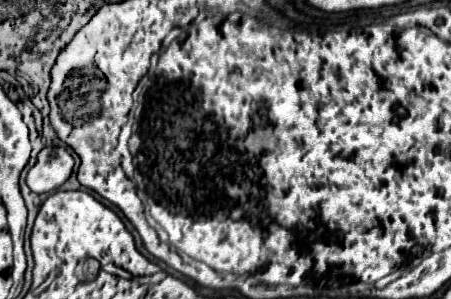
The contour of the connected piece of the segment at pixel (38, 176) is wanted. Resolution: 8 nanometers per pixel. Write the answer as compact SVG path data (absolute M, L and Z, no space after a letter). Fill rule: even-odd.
M46 146L38 154L36 164L28 170L26 184L36 194L54 192L68 180L72 168L74 168L74 158L68 154L66 148Z

